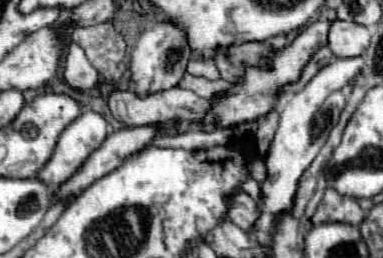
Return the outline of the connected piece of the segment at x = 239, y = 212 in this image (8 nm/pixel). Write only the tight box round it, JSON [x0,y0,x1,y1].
[228,191,260,231]

